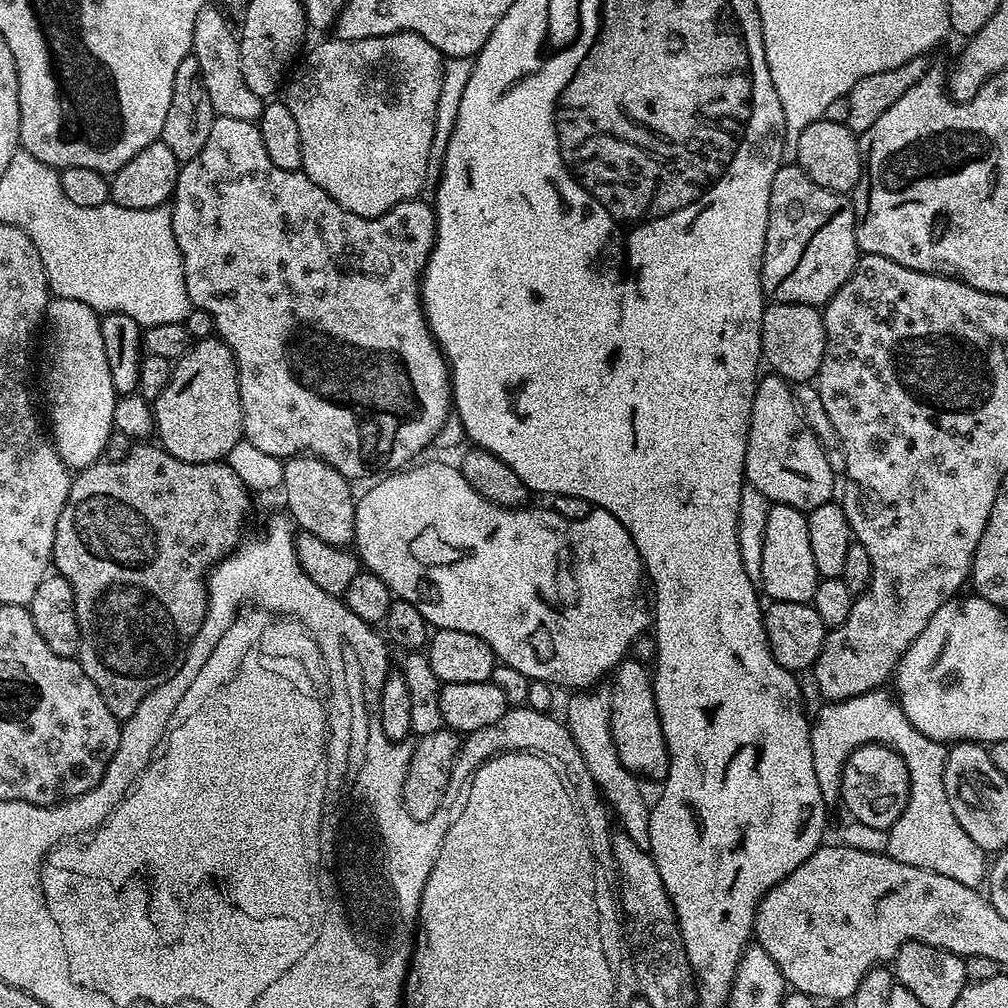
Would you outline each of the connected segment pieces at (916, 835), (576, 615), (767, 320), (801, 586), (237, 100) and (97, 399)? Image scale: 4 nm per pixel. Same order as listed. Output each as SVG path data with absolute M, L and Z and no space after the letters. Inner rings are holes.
M886 688L848 700L829 701L822 706L809 725L814 776L818 784L824 784L824 776L840 776L844 768L840 763L840 748L844 748L844 744L856 747L887 744L906 762L910 778L904 813L887 829L887 855L906 866L933 870L934 874L945 874L946 878L954 878L954 882L962 882L962 886L979 889L986 880L986 853L964 832L950 808L943 784L947 747L914 727L895 695ZM824 768L828 768L828 772L824 772Z
M420 464L397 470L383 478L377 479L373 488L364 492L364 497L356 500L356 534L354 541L358 559L367 571L372 572L382 582L386 582L393 597L405 600L414 606L414 610L422 613L422 618L433 628L446 630L463 630L465 634L474 634L474 638L482 638L486 646L496 655L497 661L508 668L513 668L520 676L528 680L541 680L544 684L557 684L568 690L591 690L601 683L604 675L611 673L618 663L629 655L632 643L650 628L650 608L644 605L644 592L640 589L642 565L640 555L634 546L632 536L605 508L593 507L592 513L581 520L567 520L551 507L503 508L492 504L460 472L459 467L448 464Z
M769 303L762 314L760 351L765 365L789 382L812 382L826 354L824 313L814 304Z
M772 504L766 518L766 534L762 542L762 570L759 587L769 601L806 604L814 598L814 590L822 577L814 566L810 551L808 518L794 506Z
M215 6L203 8L198 18L194 18L194 42L191 55L198 58L200 81L206 86L206 94L210 98L210 106L216 116L259 121L265 101L246 86L242 76L237 33L228 25L227 18L222 14L224 12L219 7L216 8Z
M61 296L49 299L48 310L46 313L46 328L48 324L48 332L52 335L52 365L48 368L49 408L48 416L46 412L46 420L50 425L50 439L56 446L56 452L62 458L62 462L70 470L89 468L91 464L97 463L97 461L107 453L104 451L108 448L108 439L110 439L111 436L114 436L112 423L114 422L114 406L118 399L118 393L114 390L114 382L110 382L110 366L106 363L106 349L102 347L102 330L100 329L100 321L101 317L90 306L86 306L86 302L74 302L70 298L62 298Z

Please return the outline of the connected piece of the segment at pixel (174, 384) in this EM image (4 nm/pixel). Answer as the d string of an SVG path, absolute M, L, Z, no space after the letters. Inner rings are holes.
M219 338L195 341L188 353L173 363L172 377L170 382L166 382L166 390L162 390L162 394L158 394L158 398L152 404L152 416L156 419L154 436L159 447L174 458L182 462L223 461L227 457L224 455L234 451L236 443L241 443L244 434L240 379L230 346L226 346Z

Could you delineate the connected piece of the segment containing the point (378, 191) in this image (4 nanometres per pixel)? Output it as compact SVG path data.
M395 32L389 36L375 36L374 38L362 38L361 40L337 40L329 38L325 44L316 44L308 52L304 61L299 61L300 69L291 73L290 79L282 88L282 103L294 114L298 122L298 135L302 137L302 162L301 169L309 178L338 206L350 210L350 214L359 216L381 216L386 214L394 206L398 206L407 200L417 199L420 192L426 187L426 166L428 165L428 151L430 142L434 142L434 122L436 121L436 103L438 102L438 90L442 90L442 74L444 73L445 57L426 38L422 38L417 32Z

